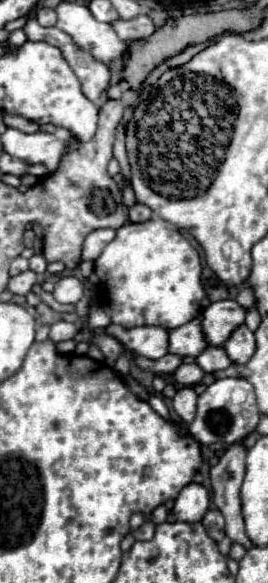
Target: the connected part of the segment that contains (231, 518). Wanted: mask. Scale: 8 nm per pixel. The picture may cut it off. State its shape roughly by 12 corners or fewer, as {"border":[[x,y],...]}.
{"border":[[244,443],[230,445],[210,469],[226,535],[250,549],[240,513]]}

